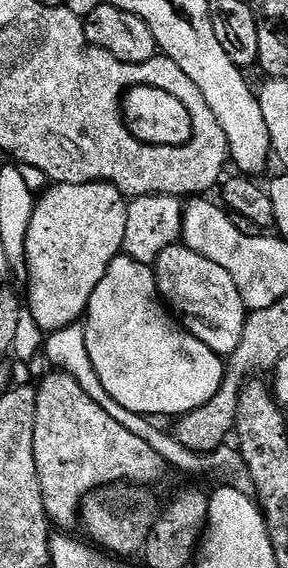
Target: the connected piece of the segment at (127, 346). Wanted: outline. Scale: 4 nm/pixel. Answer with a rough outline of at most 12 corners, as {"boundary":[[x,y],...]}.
{"boundary":[[120,253],[83,332],[109,397],[188,415],[224,360]]}

